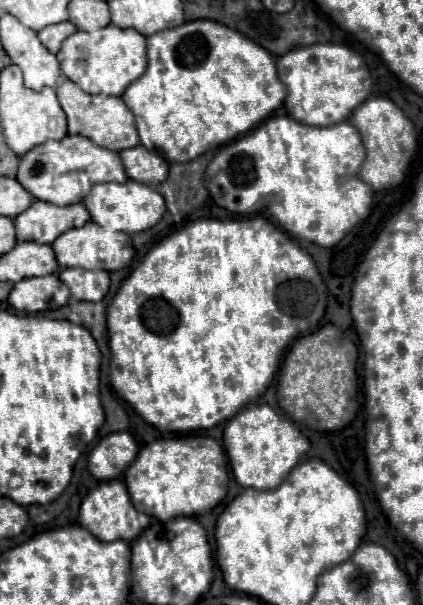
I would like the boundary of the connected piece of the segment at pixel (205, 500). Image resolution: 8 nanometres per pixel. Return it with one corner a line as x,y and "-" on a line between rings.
210,436
160,438
146,444
124,472
132,504
156,520
176,516
200,516
210,512
228,492
226,458
220,444

